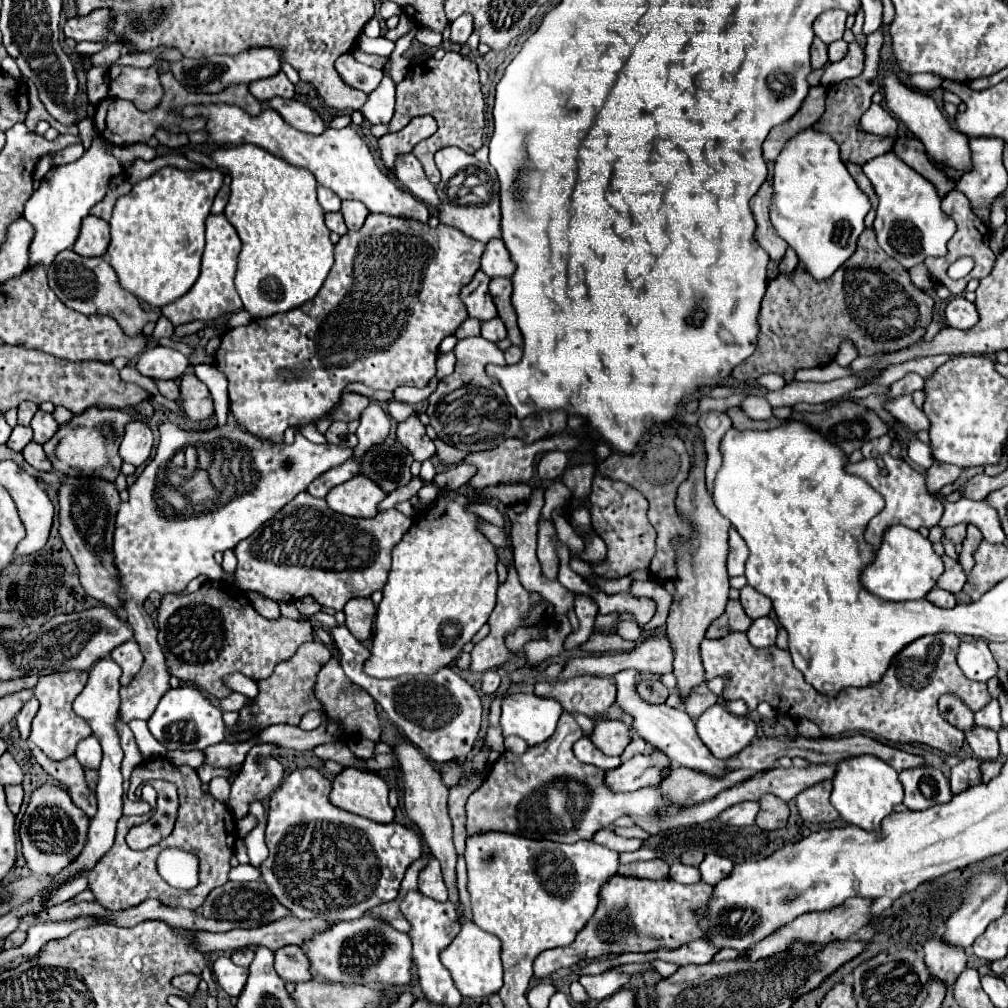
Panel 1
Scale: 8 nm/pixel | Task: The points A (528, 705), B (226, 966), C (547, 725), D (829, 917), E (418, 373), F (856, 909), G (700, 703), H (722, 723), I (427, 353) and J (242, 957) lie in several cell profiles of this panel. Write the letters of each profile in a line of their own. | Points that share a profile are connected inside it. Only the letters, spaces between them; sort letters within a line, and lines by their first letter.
A C
B
D F
E I
G
H
J

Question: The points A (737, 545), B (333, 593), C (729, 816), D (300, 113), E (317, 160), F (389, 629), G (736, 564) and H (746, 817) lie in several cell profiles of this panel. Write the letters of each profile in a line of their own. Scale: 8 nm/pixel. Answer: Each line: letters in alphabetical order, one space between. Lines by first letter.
A G
B
C H
D
E
F

